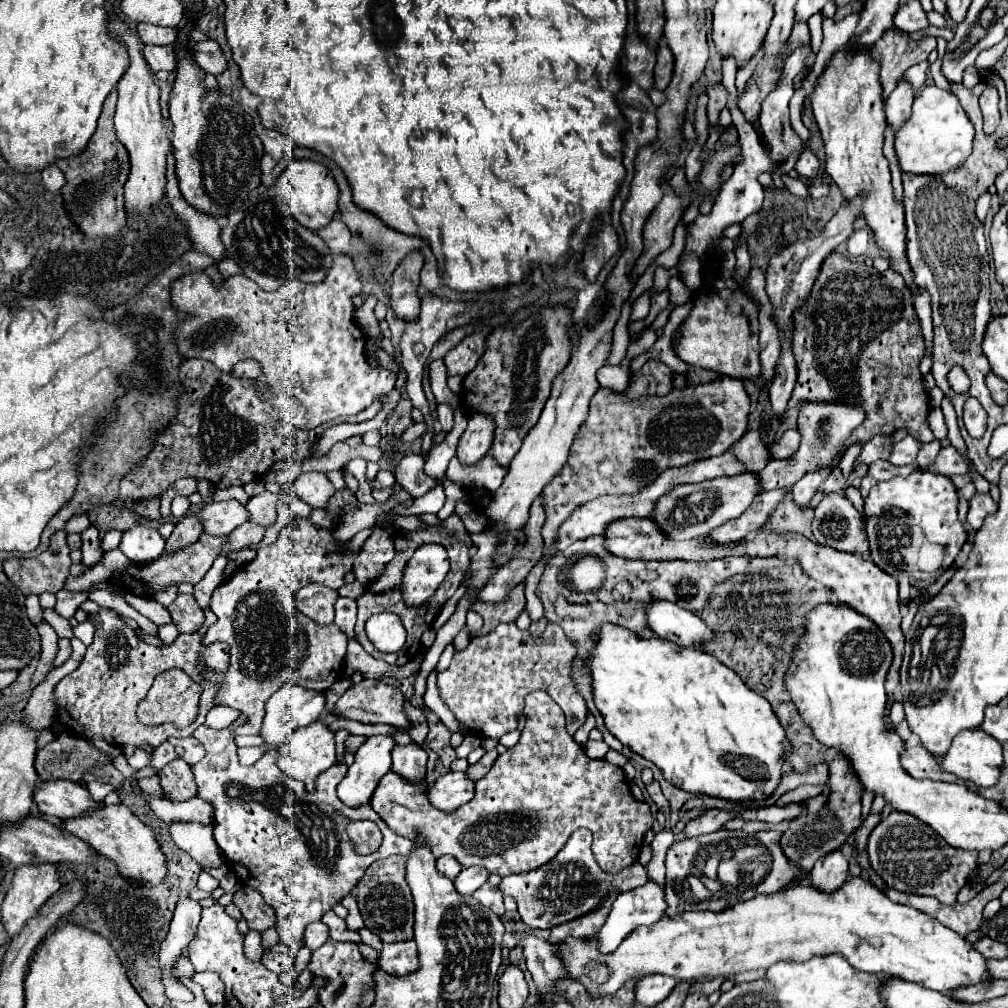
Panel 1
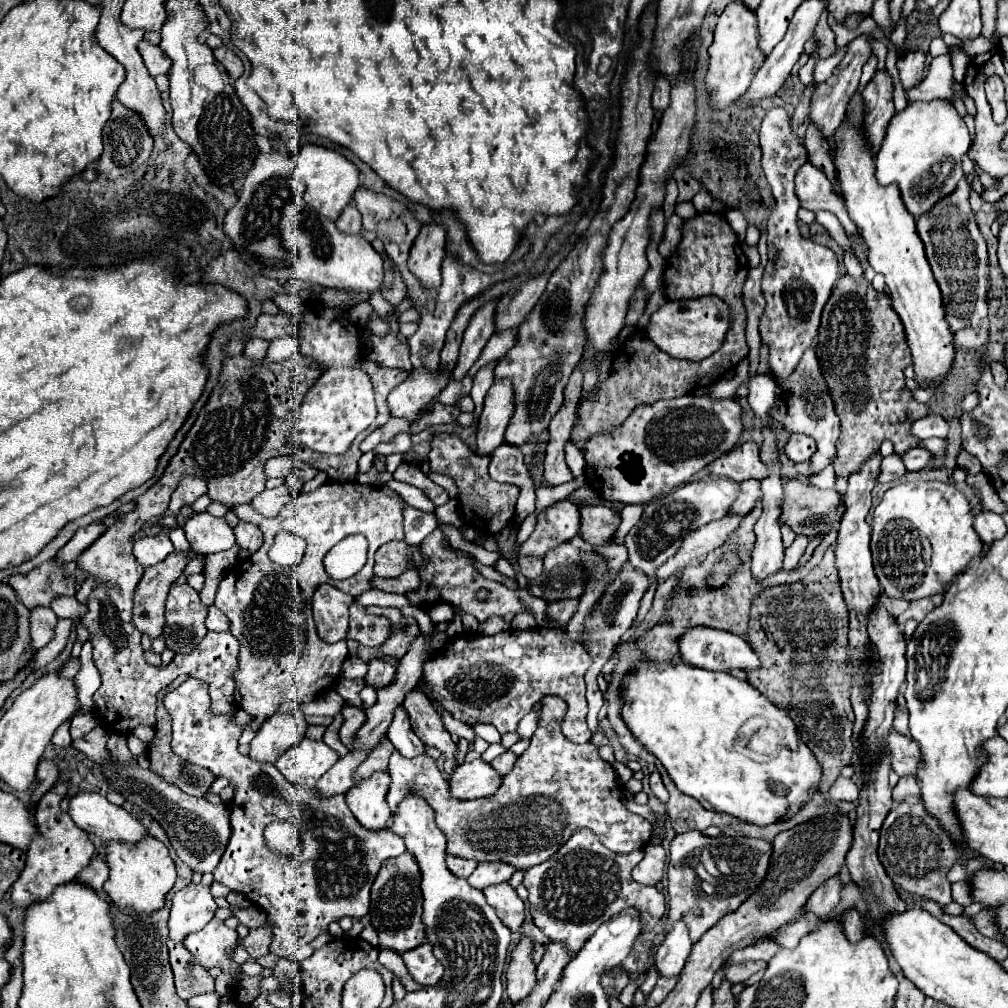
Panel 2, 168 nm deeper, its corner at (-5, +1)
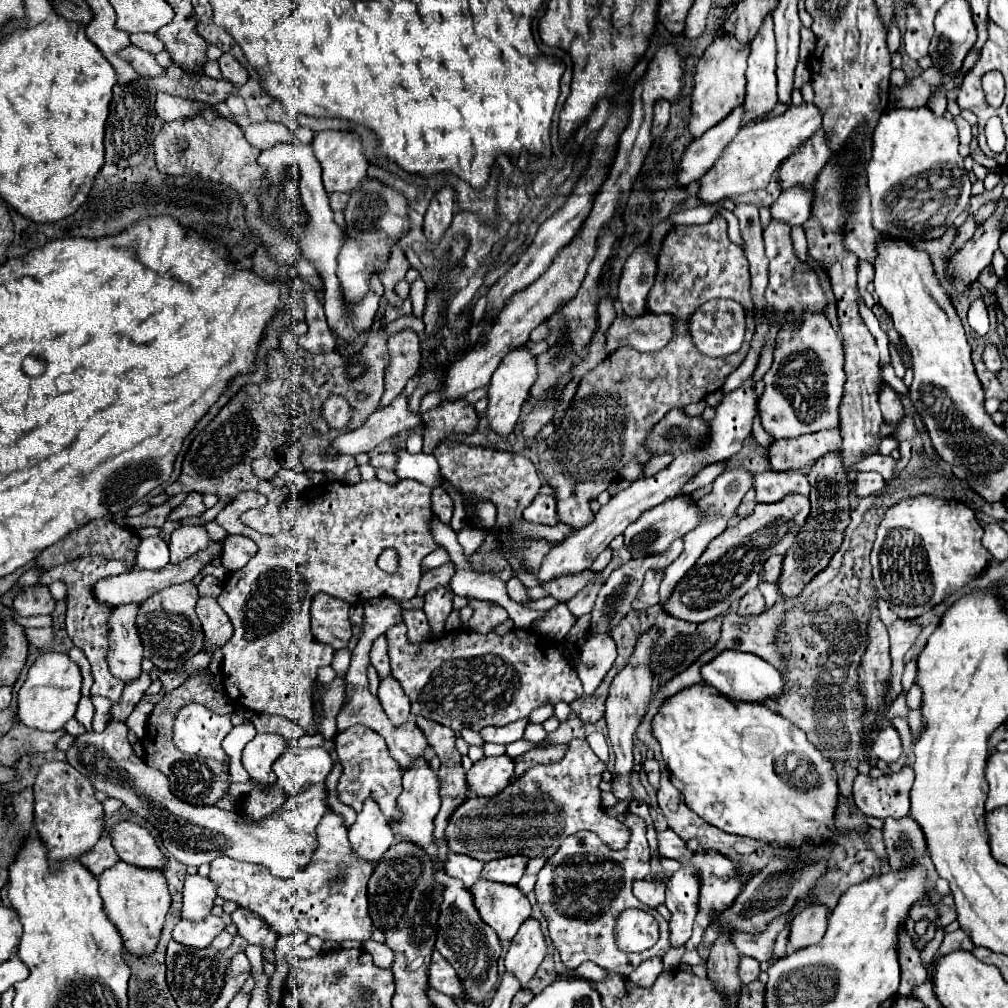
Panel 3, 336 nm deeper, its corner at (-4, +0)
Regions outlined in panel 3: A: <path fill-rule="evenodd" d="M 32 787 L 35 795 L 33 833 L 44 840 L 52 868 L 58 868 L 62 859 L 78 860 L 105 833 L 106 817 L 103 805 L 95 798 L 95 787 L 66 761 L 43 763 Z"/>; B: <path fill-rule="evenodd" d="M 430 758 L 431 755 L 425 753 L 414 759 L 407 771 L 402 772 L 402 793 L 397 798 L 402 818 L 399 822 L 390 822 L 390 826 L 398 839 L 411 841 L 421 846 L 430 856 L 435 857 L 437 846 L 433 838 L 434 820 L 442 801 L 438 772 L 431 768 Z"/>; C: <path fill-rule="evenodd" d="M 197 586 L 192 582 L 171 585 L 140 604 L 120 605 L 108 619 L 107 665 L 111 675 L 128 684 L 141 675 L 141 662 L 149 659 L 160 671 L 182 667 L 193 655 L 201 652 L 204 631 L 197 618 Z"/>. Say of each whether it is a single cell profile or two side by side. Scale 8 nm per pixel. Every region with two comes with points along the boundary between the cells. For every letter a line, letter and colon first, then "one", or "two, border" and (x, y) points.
A: one
B: one
C: two, border (140, 604), (135, 617), (135, 625), (142, 644), (143, 657)

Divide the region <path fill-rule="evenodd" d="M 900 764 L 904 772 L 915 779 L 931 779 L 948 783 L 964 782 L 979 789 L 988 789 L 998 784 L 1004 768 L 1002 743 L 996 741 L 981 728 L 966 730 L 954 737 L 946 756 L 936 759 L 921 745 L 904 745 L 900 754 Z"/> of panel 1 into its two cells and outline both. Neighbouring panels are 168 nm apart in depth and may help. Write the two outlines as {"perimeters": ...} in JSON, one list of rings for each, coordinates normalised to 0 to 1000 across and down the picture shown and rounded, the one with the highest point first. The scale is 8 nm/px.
{"perimeters":[[[[973,722],[954,725],[946,731],[938,750],[931,753],[931,757],[936,765],[949,770],[952,776],[967,780],[967,782],[980,783],[990,778],[994,770],[996,762],[994,737],[988,735]]],[[[897,739],[893,748],[893,758],[897,766],[903,767],[908,773],[924,773],[940,777],[950,777],[949,770],[936,765],[931,753],[924,750],[914,739]]]]}

